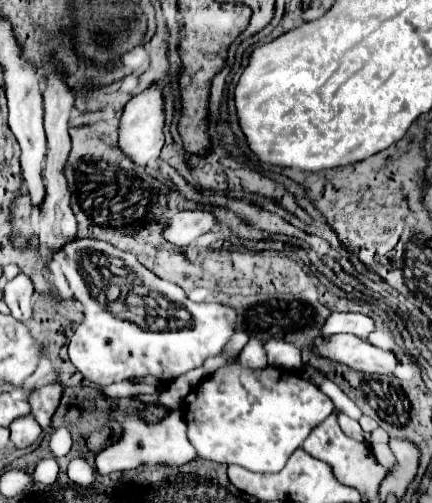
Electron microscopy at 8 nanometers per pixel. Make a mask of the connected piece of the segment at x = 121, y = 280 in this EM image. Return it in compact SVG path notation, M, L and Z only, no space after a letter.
M74 238L54 252L54 262L58 262L74 298L84 308L84 320L76 328L68 350L72 364L92 384L106 386L144 376L154 376L160 384L170 384L188 370L202 368L206 358L222 356L224 346L236 332L238 314L234 308L216 302L192 302L180 286L158 278L132 252L120 250L110 242Z

